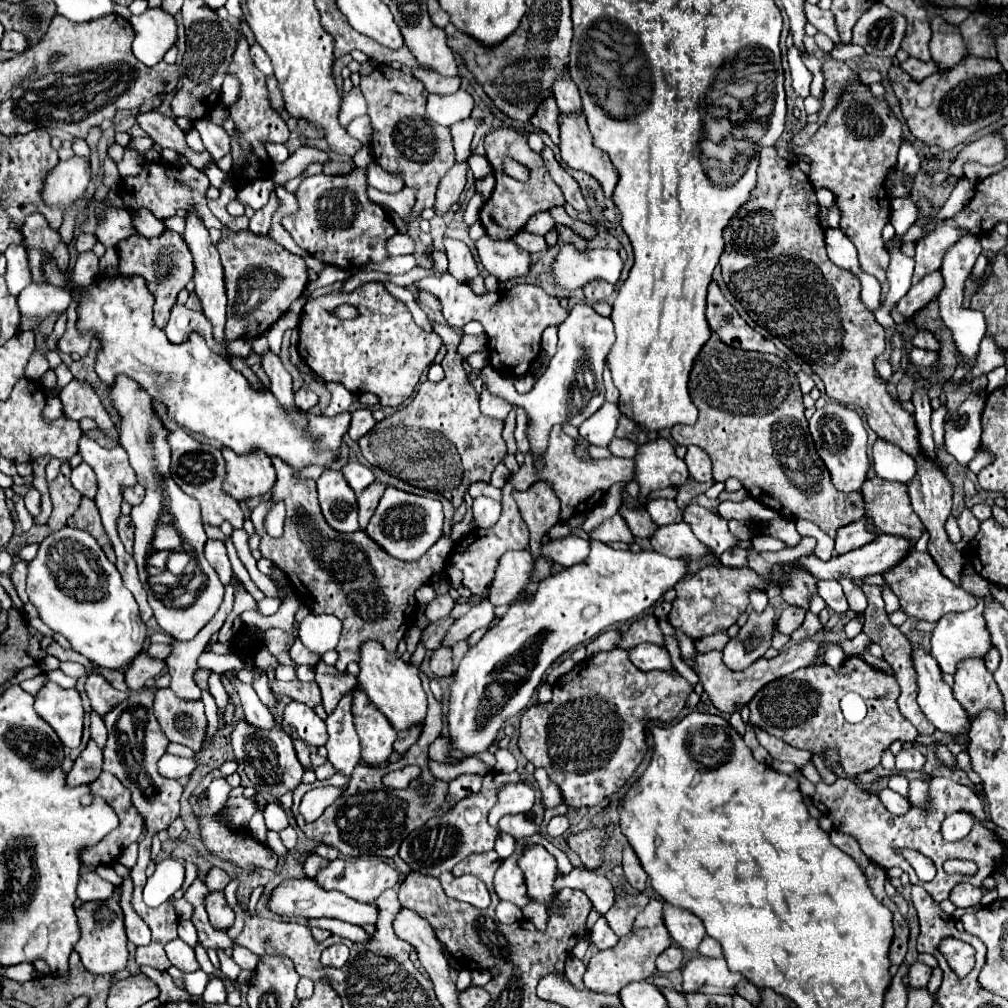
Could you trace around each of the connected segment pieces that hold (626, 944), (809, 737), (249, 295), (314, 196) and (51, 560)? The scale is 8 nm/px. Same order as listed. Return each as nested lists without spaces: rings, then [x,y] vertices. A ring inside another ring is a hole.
[[[651,898],[651,902],[637,914],[631,934],[623,936],[617,942],[617,946],[609,950],[601,950],[589,960],[589,970],[585,972],[583,982],[593,992],[617,994],[625,984],[645,980],[647,976],[651,976],[655,972],[655,958],[665,948],[669,948],[669,944],[671,944],[671,936],[663,922],[663,902],[657,898]]]
[[[849,656],[839,668],[831,668],[829,664],[811,664],[789,676],[773,680],[753,696],[749,710],[755,726],[795,748],[821,752],[823,744],[837,746],[845,774],[855,778],[861,772],[873,770],[881,760],[881,752],[889,748],[891,742],[913,742],[919,736],[915,726],[899,712],[897,696],[899,686],[893,676],[875,670],[859,656]],[[847,692],[861,694],[867,704],[865,720],[857,724],[849,724],[839,706]]]
[[[223,228],[217,250],[221,254],[229,298],[229,320],[225,326],[229,340],[253,340],[263,336],[307,288],[309,268],[305,260],[281,248],[281,244],[269,236],[259,236],[251,230],[233,232],[231,228]]]
[[[353,168],[349,174],[309,176],[297,188],[299,210],[297,214],[285,216],[283,226],[289,230],[297,246],[309,250],[315,258],[325,264],[339,268],[363,268],[367,264],[381,264],[389,258],[387,242],[389,236],[397,234],[391,216],[369,200],[367,196],[367,170]]]
[[[65,526],[63,530],[49,534],[41,546],[37,556],[27,562],[27,594],[29,602],[37,608],[39,618],[53,630],[63,634],[75,652],[89,658],[95,666],[105,666],[117,670],[119,666],[129,664],[137,652],[143,650],[143,640],[147,636],[147,628],[139,618],[139,608],[133,594],[123,586],[117,568],[107,560],[105,552],[97,544],[97,540],[85,530],[73,530]],[[101,576],[105,576],[103,598],[95,600],[95,592],[101,590]]]

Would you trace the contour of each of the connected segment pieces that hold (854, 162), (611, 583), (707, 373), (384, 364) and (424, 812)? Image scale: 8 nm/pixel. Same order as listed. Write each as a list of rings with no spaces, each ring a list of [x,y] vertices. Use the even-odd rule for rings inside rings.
[[[861,82],[847,84],[841,104],[831,112],[827,122],[817,130],[801,154],[811,158],[809,180],[815,188],[825,186],[835,194],[841,210],[841,230],[855,244],[859,252],[859,266],[863,272],[873,274],[881,284],[887,280],[889,254],[881,238],[883,226],[889,222],[891,198],[883,188],[887,168],[895,166],[901,146],[901,122],[889,112],[885,102],[873,98]]]
[[[589,540],[591,552],[589,556],[575,566],[569,566],[557,574],[551,574],[543,578],[537,586],[537,592],[529,598],[521,598],[519,602],[511,604],[507,614],[501,618],[501,622],[487,630],[485,636],[467,650],[463,660],[459,662],[459,668],[453,672],[453,682],[449,686],[449,712],[447,712],[447,738],[451,744],[451,750],[461,752],[461,758],[447,756],[449,764],[459,764],[469,756],[477,756],[489,750],[489,746],[495,742],[497,732],[509,720],[511,716],[517,716],[525,710],[529,704],[535,688],[539,686],[545,670],[567,650],[575,648],[577,644],[589,642],[597,634],[601,634],[605,628],[627,622],[631,618],[641,616],[647,608],[651,608],[661,596],[673,588],[687,572],[685,560],[673,560],[667,556],[659,556],[657,552],[631,552],[631,550],[613,550],[611,546]],[[489,686],[499,686],[505,696],[505,704],[495,704],[487,696]]]
[[[711,334],[711,338],[703,344],[701,352],[697,354],[693,370],[689,374],[689,394],[691,400],[697,404],[699,418],[693,426],[673,426],[671,436],[681,446],[693,444],[705,450],[713,462],[715,480],[725,482],[727,478],[737,478],[755,500],[765,496],[763,504],[767,508],[779,512],[783,518],[789,520],[809,520],[831,538],[835,538],[837,528],[853,520],[859,520],[865,514],[861,494],[845,494],[833,488],[831,474],[821,462],[821,456],[817,454],[811,432],[807,428],[807,420],[803,418],[803,396],[795,372],[787,366],[783,358],[775,354],[737,350],[721,342],[717,334]]]
[[[381,282],[363,284],[363,286],[355,288],[353,292],[335,290],[331,294],[309,300],[305,304],[303,312],[301,312],[299,330],[301,330],[301,338],[299,338],[299,346],[297,346],[299,356],[317,376],[321,376],[325,382],[339,382],[353,394],[371,392],[379,398],[381,406],[389,406],[389,408],[401,406],[411,396],[415,384],[419,382],[419,378],[423,374],[423,370],[435,360],[435,354],[437,354],[439,346],[443,344],[437,334],[423,332],[413,322],[409,308],[401,300],[395,300],[385,290],[385,286]],[[345,302],[347,304],[359,304],[357,306],[359,314],[351,320],[337,320],[335,316],[331,316],[331,312],[339,304],[345,304]]]
[[[359,764],[353,770],[351,778],[335,774],[329,780],[323,780],[323,782],[317,780],[313,784],[299,784],[293,792],[293,806],[291,806],[291,812],[293,812],[299,828],[305,832],[307,838],[311,838],[315,842],[335,846],[343,856],[349,856],[349,858],[361,856],[359,848],[373,848],[375,854],[397,854],[401,840],[405,836],[409,836],[409,832],[413,832],[421,824],[425,824],[425,820],[429,820],[431,816],[437,814],[437,808],[447,794],[447,784],[441,782],[441,788],[435,792],[435,796],[427,796],[427,798],[421,798],[421,796],[413,794],[411,788],[405,788],[405,790],[381,788],[381,778],[387,772],[391,772],[393,768],[395,768],[393,764],[389,764],[385,768],[379,768],[379,770],[377,768],[367,768],[365,764]],[[329,784],[331,786],[349,784],[349,786],[331,806],[325,808],[325,812],[315,822],[307,824],[297,810],[299,800],[305,794],[305,788],[317,788],[317,786],[329,786]]]

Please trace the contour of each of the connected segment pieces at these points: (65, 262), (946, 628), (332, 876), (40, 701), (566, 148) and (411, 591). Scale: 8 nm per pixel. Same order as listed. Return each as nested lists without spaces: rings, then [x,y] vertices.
[[[33,212],[25,218],[23,236],[25,236],[27,254],[29,254],[29,266],[33,272],[33,282],[45,282],[45,278],[41,276],[41,268],[39,268],[43,252],[49,252],[61,270],[69,266],[69,248],[61,240],[59,232],[49,226],[43,214]]]
[[[979,602],[973,610],[951,612],[951,614],[945,614],[937,622],[935,638],[933,638],[933,648],[935,648],[935,658],[939,662],[939,668],[943,672],[953,674],[959,660],[971,658],[971,656],[985,656],[987,650],[991,648],[991,638],[989,638],[989,632],[985,628],[985,618],[981,616],[981,612],[983,612],[983,604]]]
[[[362,856],[356,860],[329,860],[327,866],[323,866],[317,876],[315,882],[319,888],[323,890],[339,890],[345,896],[351,896],[357,902],[367,902],[373,904],[377,900],[379,894],[383,894],[389,888],[395,888],[399,882],[399,872],[389,866],[387,862],[382,862],[381,859],[372,856]]]
[[[45,682],[35,696],[35,712],[57,732],[63,746],[67,746],[67,748],[79,746],[81,732],[83,732],[83,706],[81,706],[81,698],[75,688],[65,690],[53,682]]]
[[[561,112],[559,114],[559,150],[561,158],[569,168],[583,170],[595,176],[605,194],[611,196],[617,184],[617,172],[609,160],[609,156],[597,150],[591,142],[591,132],[587,128],[587,120],[583,112]]]
[[[271,456],[271,462],[277,472],[277,482],[271,490],[271,500],[283,500],[287,506],[285,518],[285,534],[281,540],[269,540],[265,532],[261,532],[261,524],[265,512],[269,508],[267,502],[261,502],[251,512],[251,522],[261,536],[261,554],[263,558],[273,560],[289,578],[295,596],[305,604],[313,614],[333,614],[343,622],[343,634],[337,644],[339,660],[337,668],[345,672],[351,660],[359,660],[359,644],[365,640],[379,640],[385,648],[395,650],[397,642],[407,634],[407,630],[415,624],[417,616],[417,600],[415,590],[431,580],[433,574],[443,572],[449,552],[453,550],[451,538],[441,538],[435,546],[427,550],[415,562],[403,562],[389,556],[375,540],[371,540],[365,530],[341,534],[325,524],[317,502],[315,480],[301,478],[297,472],[281,462],[281,458]]]

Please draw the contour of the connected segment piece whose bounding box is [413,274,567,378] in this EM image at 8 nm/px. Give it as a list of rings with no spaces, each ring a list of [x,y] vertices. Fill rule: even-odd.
[[[451,274],[443,278],[425,278],[413,284],[419,292],[431,292],[439,298],[443,306],[443,318],[451,328],[463,328],[467,322],[477,320],[483,324],[489,338],[489,360],[499,374],[509,374],[513,378],[523,376],[531,362],[537,360],[541,352],[541,334],[547,326],[565,320],[567,310],[559,306],[559,298],[549,296],[543,288],[533,284],[517,284],[511,290],[489,292],[477,296],[469,284],[459,284]]]

